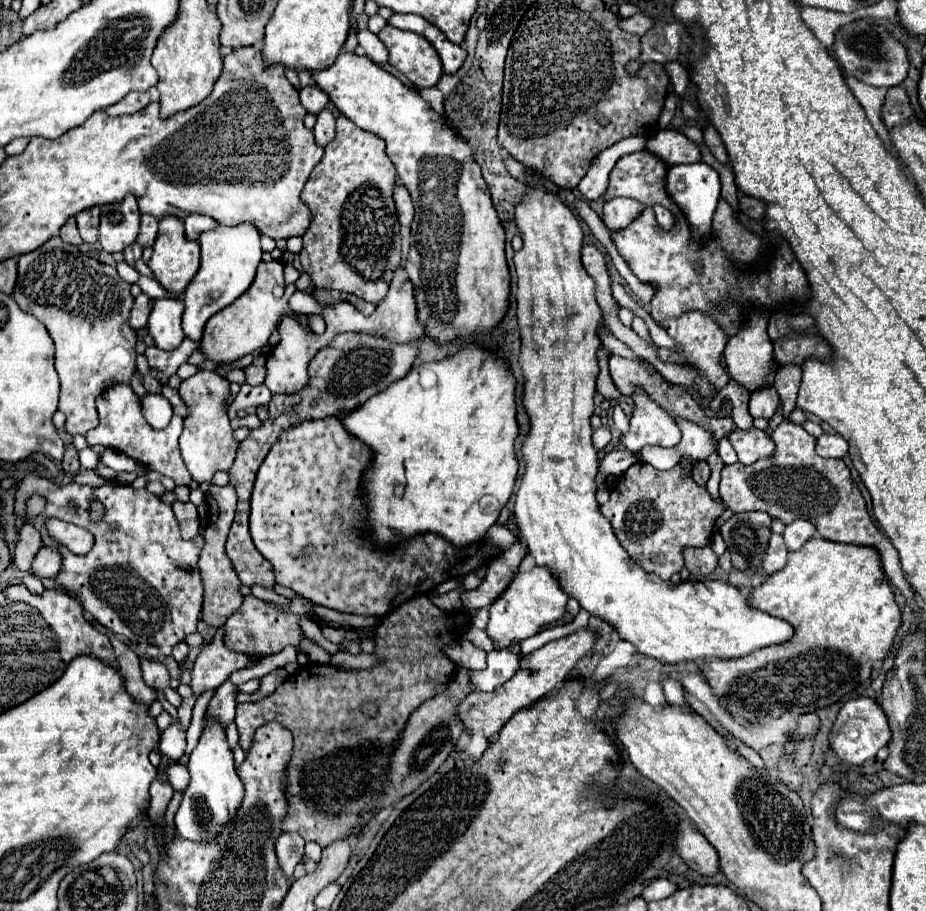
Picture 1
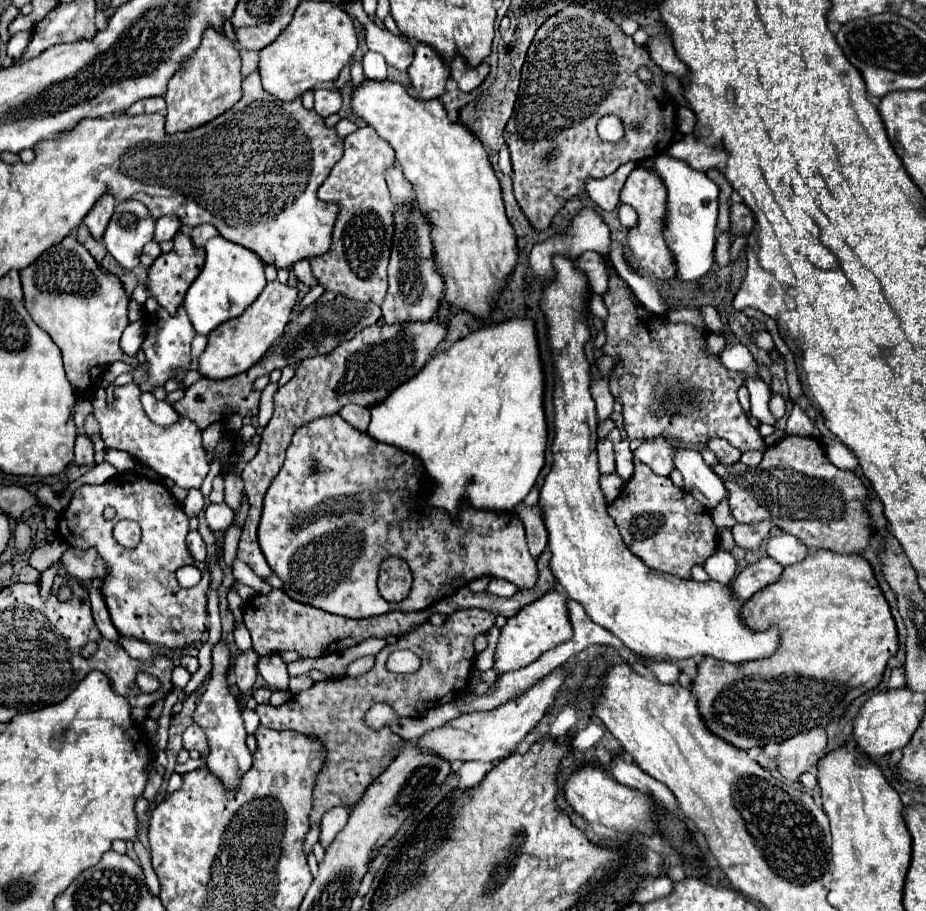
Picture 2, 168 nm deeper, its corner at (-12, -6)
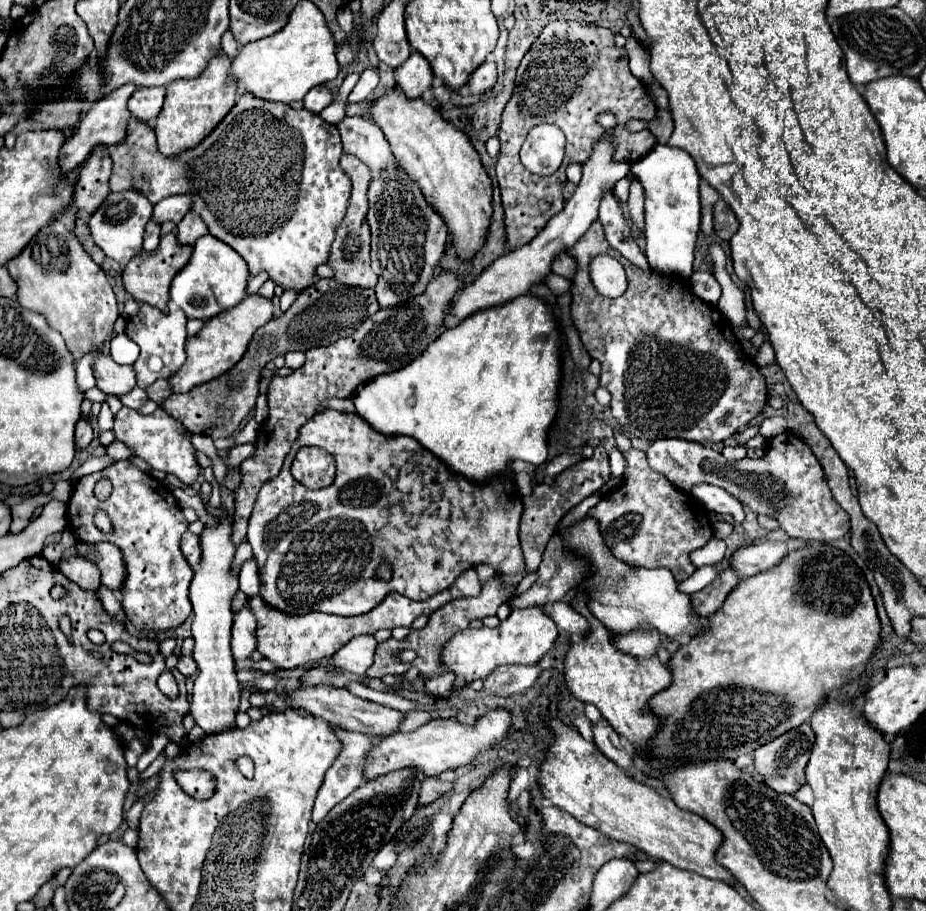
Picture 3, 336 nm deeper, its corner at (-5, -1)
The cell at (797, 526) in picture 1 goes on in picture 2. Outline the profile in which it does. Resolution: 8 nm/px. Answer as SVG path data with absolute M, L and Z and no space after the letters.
M781 533L779 537L771 537L767 543L767 555L777 561L781 567L789 567L799 563L807 555L807 547L803 547L793 535Z

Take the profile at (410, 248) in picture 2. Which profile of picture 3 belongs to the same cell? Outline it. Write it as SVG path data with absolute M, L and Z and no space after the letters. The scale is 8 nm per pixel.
M396 166L384 170L368 188L368 224L372 232L372 270L378 276L376 298L380 308L402 304L420 292L426 292L434 268L446 250L448 228L442 218L424 200L420 188Z

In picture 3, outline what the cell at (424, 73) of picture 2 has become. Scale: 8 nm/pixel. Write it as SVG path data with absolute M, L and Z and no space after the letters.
M412 52L410 58L396 68L396 84L408 98L420 98L432 86L434 74L428 60L420 52Z

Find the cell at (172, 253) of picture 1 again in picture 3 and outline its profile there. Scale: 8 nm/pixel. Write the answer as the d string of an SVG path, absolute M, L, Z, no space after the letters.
M166 234L160 238L160 244L154 252L142 252L138 256L134 256L134 260L130 260L122 272L122 280L126 290L132 294L134 300L138 302L146 302L150 306L156 306L158 310L166 312L168 308L168 300L170 300L170 284L174 280L174 276L188 264L192 256L192 246L182 246L178 244L176 234Z

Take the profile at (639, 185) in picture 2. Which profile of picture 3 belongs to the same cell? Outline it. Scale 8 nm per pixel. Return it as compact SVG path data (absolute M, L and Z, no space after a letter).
M632 178L630 180L630 198L628 198L628 212L630 212L630 220L634 222L638 232L644 232L644 188L642 184Z

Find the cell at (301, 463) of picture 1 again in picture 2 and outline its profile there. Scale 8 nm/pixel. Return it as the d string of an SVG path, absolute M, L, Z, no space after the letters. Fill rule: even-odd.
M325 415L299 427L287 449L285 463L279 475L273 479L265 501L263 515L257 529L259 547L273 569L283 581L283 591L299 603L323 609L347 619L377 617L389 611L423 611L435 601L453 595L459 587L469 585L479 577L497 577L511 581L519 589L531 589L537 583L537 565L531 557L525 541L525 529L517 515L473 509L467 501L461 503L457 517L453 517L453 545L451 545L451 515L445 509L435 509L423 503L423 495L429 491L427 473L419 457L397 449L387 443L371 439L367 433L351 427L339 415ZM377 515L377 545L373 543L373 529ZM387 557L403 557L413 573L413 585L409 597L401 603L385 601L377 591L379 565Z

